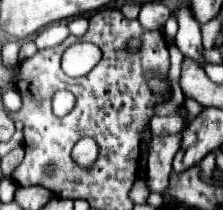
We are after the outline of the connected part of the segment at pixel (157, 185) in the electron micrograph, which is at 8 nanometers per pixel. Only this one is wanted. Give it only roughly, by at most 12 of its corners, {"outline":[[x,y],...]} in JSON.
{"outline":[[182,134],[154,136],[148,146],[146,182],[168,188]]}

